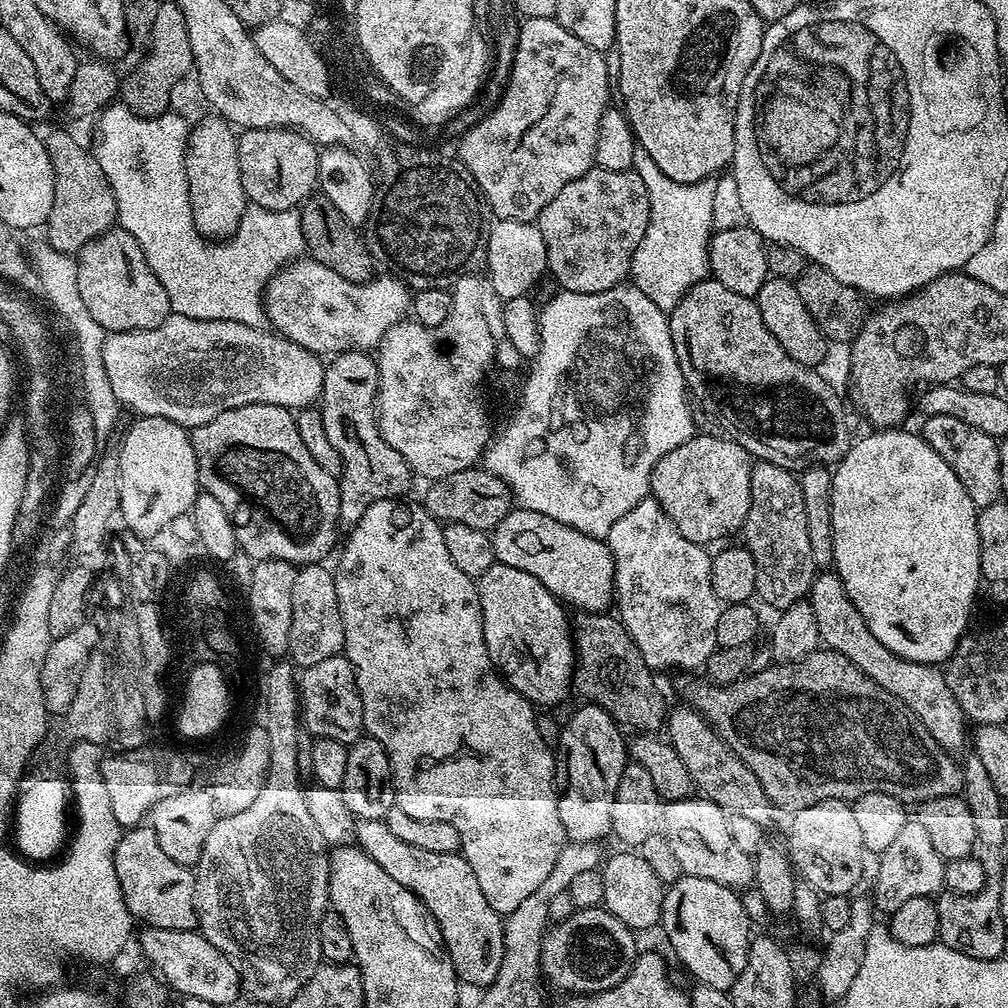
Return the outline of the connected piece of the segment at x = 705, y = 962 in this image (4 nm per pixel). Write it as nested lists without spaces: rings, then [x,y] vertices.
[[[683,875],[678,882],[674,882],[665,891],[664,894],[664,914],[662,917],[662,929],[668,935],[668,944],[672,947],[672,952],[678,959],[684,963],[684,968],[693,976],[693,981],[705,984],[711,988],[718,988],[721,990],[730,990],[734,986],[734,982],[738,978],[738,974],[742,974],[742,966],[746,966],[746,954],[748,953],[748,945],[750,943],[750,935],[748,936],[748,927],[750,921],[746,910],[744,909],[744,901],[733,889],[726,887],[724,884],[718,882],[710,882],[710,878],[694,878],[693,876]]]

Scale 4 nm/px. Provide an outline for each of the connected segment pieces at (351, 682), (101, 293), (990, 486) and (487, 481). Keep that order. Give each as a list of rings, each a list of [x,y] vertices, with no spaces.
[[[347,656],[325,658],[323,662],[303,669],[298,676],[298,699],[303,727],[313,738],[334,738],[334,742],[349,745],[365,735],[362,698]]]
[[[113,226],[94,237],[80,249],[75,262],[78,270],[76,287],[97,329],[105,328],[108,334],[150,330],[170,315],[162,282],[158,282],[154,270],[150,270],[142,246],[125,228]]]
[[[946,414],[924,416],[922,422],[924,441],[939,454],[946,466],[950,466],[950,470],[954,470],[954,474],[958,474],[958,482],[962,482],[966,494],[970,494],[977,509],[997,503],[1002,496],[1000,446],[997,437],[982,434],[982,430],[977,430],[975,426],[969,426],[966,422],[950,418]]]
[[[483,466],[446,474],[440,480],[431,481],[427,487],[428,493],[422,497],[424,509],[440,521],[441,525],[474,526],[474,530],[491,533],[514,507],[512,491],[506,482]]]

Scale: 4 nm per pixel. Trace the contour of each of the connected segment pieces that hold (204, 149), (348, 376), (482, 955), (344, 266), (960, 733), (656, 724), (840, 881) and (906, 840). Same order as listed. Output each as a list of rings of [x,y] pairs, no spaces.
[[[219,115],[209,117],[189,131],[184,165],[194,226],[209,241],[223,242],[236,233],[246,207],[246,197],[238,166],[237,133],[233,125]]]
[[[337,352],[327,361],[324,369],[324,388],[320,392],[318,407],[322,414],[322,426],[342,454],[344,472],[340,481],[340,524],[351,526],[366,514],[374,502],[407,497],[408,487],[414,481],[414,473],[406,458],[390,446],[380,433],[378,397],[380,371],[376,356],[368,352]]]
[[[356,820],[355,841],[367,856],[386,870],[386,874],[390,874],[390,878],[394,878],[394,882],[419,898],[440,928],[441,941],[448,950],[457,977],[465,985],[473,984],[476,990],[492,984],[504,958],[504,921],[486,894],[482,894],[482,886],[478,886],[478,878],[464,855],[418,850],[418,846],[410,846],[390,834],[383,820]]]
[[[323,194],[313,195],[304,201],[299,209],[300,221],[302,222],[302,234],[304,235],[304,246],[307,255],[311,259],[322,262],[334,270],[346,282],[355,284],[365,284],[373,279],[372,264],[374,257],[369,250],[365,237],[358,233],[357,225],[346,222],[338,210],[334,210],[334,202],[330,202]]]
[[[824,570],[812,581],[810,603],[814,606],[814,618],[818,618],[818,630],[821,641],[833,648],[838,654],[850,658],[866,678],[870,678],[882,690],[894,694],[912,713],[917,725],[929,732],[936,742],[937,749],[948,754],[963,753],[966,748],[966,717],[962,706],[958,706],[958,698],[954,698],[950,686],[946,682],[943,671],[935,664],[919,664],[910,662],[894,650],[886,650],[874,634],[866,626],[862,614],[854,606],[854,602],[846,594],[846,586],[835,570]]]
[[[585,612],[574,620],[574,643],[576,666],[574,688],[584,698],[599,708],[607,710],[617,724],[636,728],[640,734],[656,734],[665,727],[670,704],[664,701],[656,685],[653,669],[644,665],[642,654],[624,629],[624,624],[615,615],[602,612]]]
[[[823,800],[791,817],[792,825],[788,828],[786,851],[792,857],[792,866],[799,879],[824,896],[848,896],[856,888],[856,883],[864,876],[864,843],[862,834],[854,818],[851,803],[843,800]]]
[[[919,822],[902,826],[897,840],[884,852],[879,853],[880,865],[876,868],[876,896],[874,904],[881,913],[898,910],[910,898],[935,897],[944,888],[944,859],[934,850],[930,837]]]

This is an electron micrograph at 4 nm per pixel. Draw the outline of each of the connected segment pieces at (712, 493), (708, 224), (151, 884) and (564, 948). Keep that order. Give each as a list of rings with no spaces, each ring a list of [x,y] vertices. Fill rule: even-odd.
[[[693,434],[682,446],[674,446],[656,465],[652,471],[651,499],[662,506],[662,510],[674,522],[678,534],[682,538],[690,538],[690,542],[712,546],[715,540],[723,536],[732,536],[741,531],[746,522],[746,514],[750,514],[750,474],[754,460],[746,449],[735,440],[725,437],[706,437]]]
[[[639,144],[634,148],[631,171],[645,183],[650,199],[650,222],[634,252],[629,275],[633,285],[668,314],[689,289],[709,275],[708,244],[714,234],[711,211],[716,179],[708,177],[696,183],[674,182],[655,165],[654,158]]]
[[[150,826],[129,827],[121,835],[114,850],[114,866],[118,874],[118,884],[122,886],[126,906],[141,925],[166,930],[186,930],[187,932],[197,927],[196,877],[193,869],[187,864],[174,862],[174,858],[170,858],[170,854],[166,854],[166,850],[158,846],[158,838]]]
[[[603,907],[581,908],[570,918],[553,923],[549,927],[540,951],[540,971],[545,981],[552,980],[564,994],[587,994],[605,992],[626,974],[630,974],[632,963],[638,955],[633,929],[618,918],[611,916]]]

